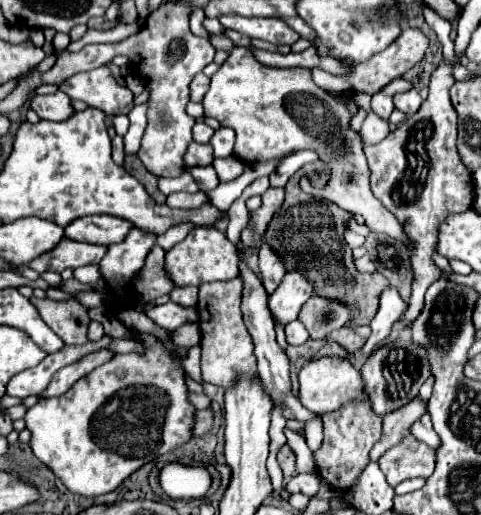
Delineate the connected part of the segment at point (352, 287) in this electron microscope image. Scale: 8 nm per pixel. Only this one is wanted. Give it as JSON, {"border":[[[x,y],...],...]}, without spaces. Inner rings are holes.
{"border":[[[290,180],[286,186],[286,200],[274,212],[266,232],[264,242],[282,258],[286,272],[300,272],[314,286],[314,294],[320,298],[336,300],[348,308],[360,310],[358,318],[350,320],[350,328],[370,324],[378,308],[380,292],[384,290],[384,276],[364,274],[354,266],[352,248],[344,242],[346,222],[352,214],[338,208],[334,202],[316,200],[298,188],[296,180]]]}

